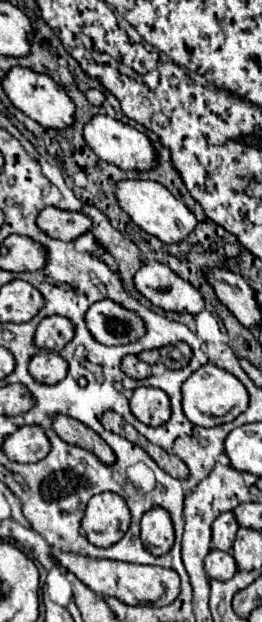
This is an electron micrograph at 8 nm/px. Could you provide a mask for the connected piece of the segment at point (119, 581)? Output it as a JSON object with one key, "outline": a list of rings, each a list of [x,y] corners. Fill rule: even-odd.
{"outline":[[[58,552],[56,560],[72,574],[76,574],[90,590],[102,596],[114,596],[124,604],[136,606],[136,604],[154,604],[154,606],[166,606],[176,600],[180,592],[180,576],[162,566],[138,566],[138,564],[128,564],[128,562],[118,562],[118,560],[94,560],[88,556],[80,554],[68,554],[68,552]]]}

